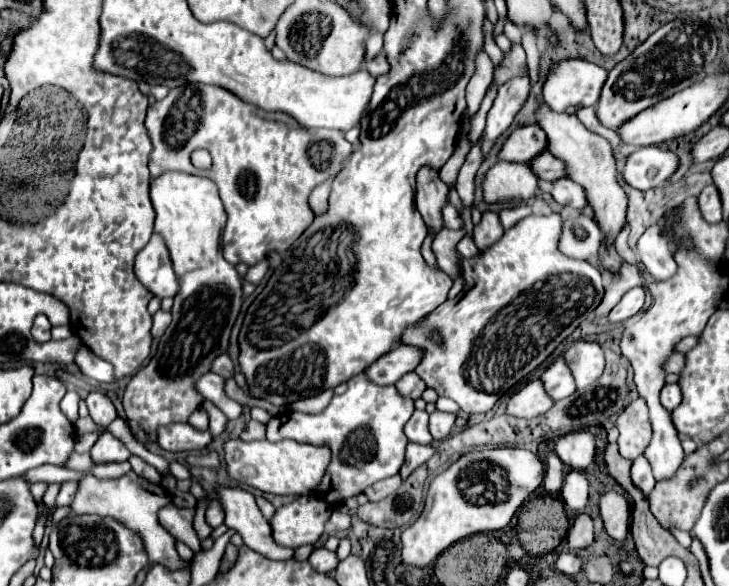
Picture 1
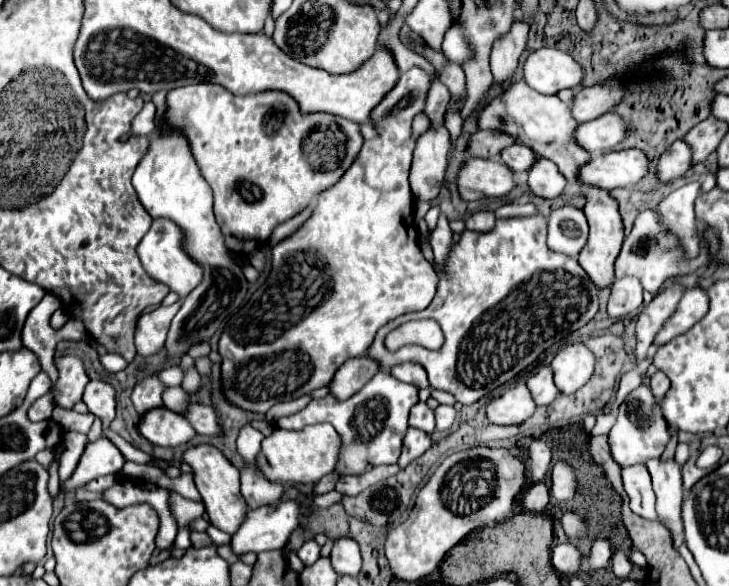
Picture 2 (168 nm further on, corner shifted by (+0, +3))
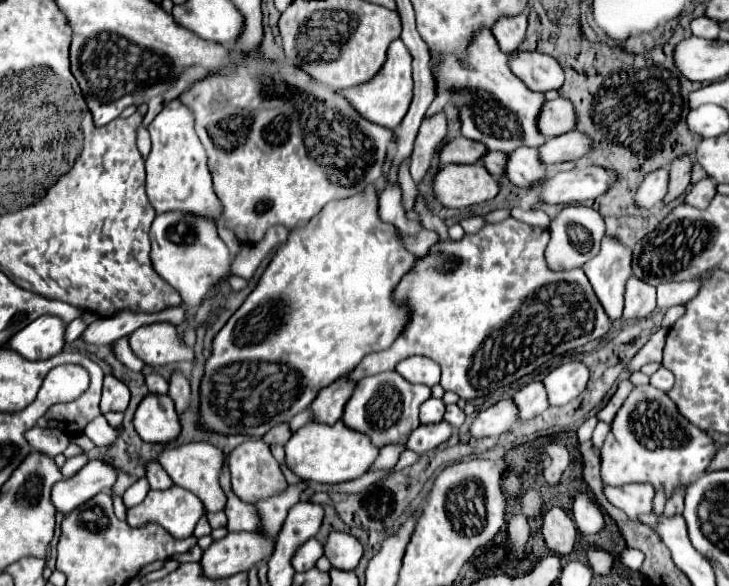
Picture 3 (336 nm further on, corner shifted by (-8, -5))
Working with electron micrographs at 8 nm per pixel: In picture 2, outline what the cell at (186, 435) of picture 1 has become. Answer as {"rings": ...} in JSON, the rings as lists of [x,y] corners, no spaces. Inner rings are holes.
{"rings":[[[151,408],[139,418],[139,432],[155,446],[181,446],[195,436],[189,422],[169,408]]]}

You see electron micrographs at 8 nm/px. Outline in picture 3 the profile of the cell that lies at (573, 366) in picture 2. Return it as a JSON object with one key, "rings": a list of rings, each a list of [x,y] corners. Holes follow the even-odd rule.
{"rings":[[[573,360],[573,362],[561,364],[559,368],[551,370],[543,382],[549,394],[549,404],[565,406],[567,402],[575,400],[587,388],[589,368],[583,362]]]}

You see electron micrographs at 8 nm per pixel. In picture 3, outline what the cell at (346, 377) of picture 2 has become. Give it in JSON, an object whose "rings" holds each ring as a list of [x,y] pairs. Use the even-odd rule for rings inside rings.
{"rings":[[[347,376],[335,380],[331,386],[323,388],[311,404],[311,410],[317,418],[317,422],[335,424],[337,420],[341,420],[345,404],[349,402],[353,390],[355,390],[355,382],[349,380]]]}

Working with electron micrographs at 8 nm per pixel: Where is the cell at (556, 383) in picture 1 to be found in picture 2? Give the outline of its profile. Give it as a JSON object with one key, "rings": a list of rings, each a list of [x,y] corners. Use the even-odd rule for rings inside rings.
{"rings":[[[549,366],[539,368],[539,372],[533,374],[527,380],[527,388],[529,388],[529,392],[531,392],[531,396],[533,396],[533,400],[535,400],[537,406],[551,404],[557,398],[557,394],[559,394],[559,390],[555,390]]]}

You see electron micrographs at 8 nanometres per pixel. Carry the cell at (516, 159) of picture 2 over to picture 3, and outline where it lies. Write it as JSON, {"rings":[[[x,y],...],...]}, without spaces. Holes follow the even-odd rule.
{"rings":[[[489,152],[485,158],[485,168],[495,176],[503,178],[503,166],[507,166],[507,154],[505,152]]]}

